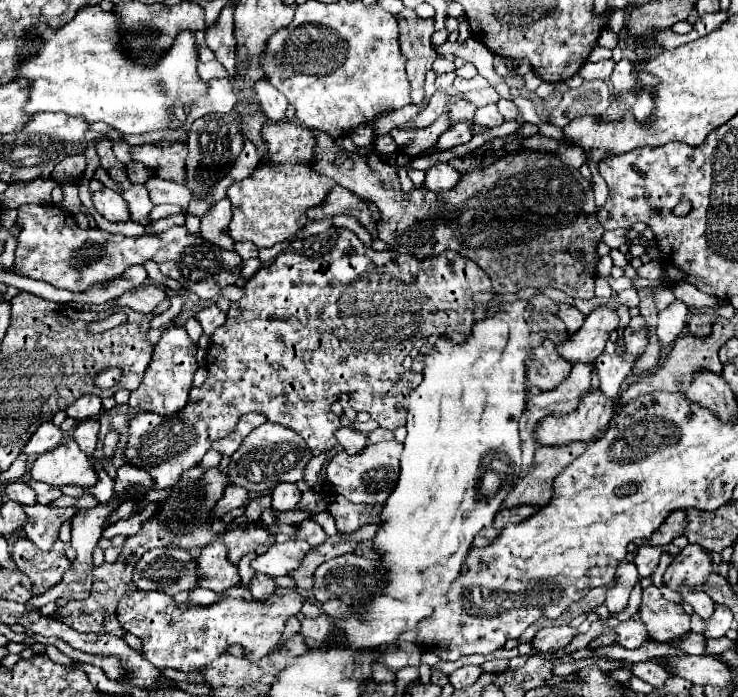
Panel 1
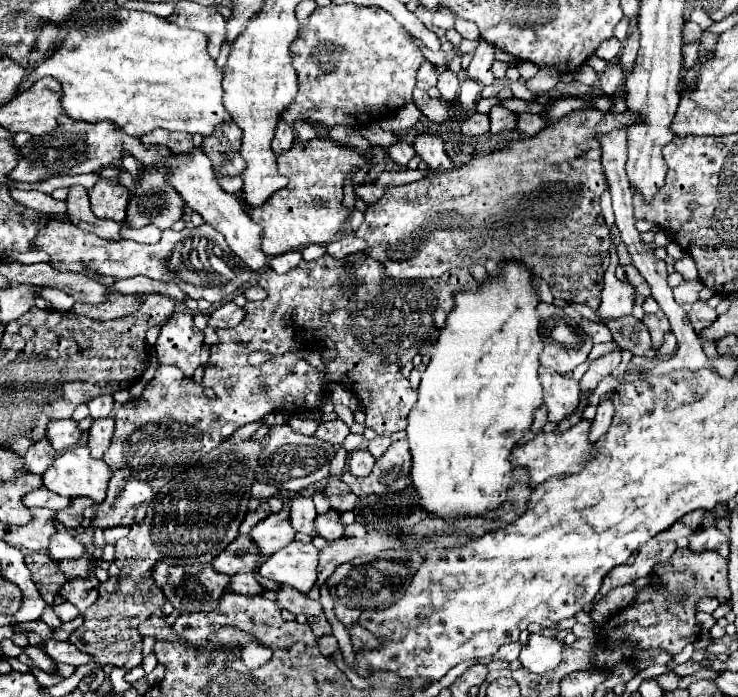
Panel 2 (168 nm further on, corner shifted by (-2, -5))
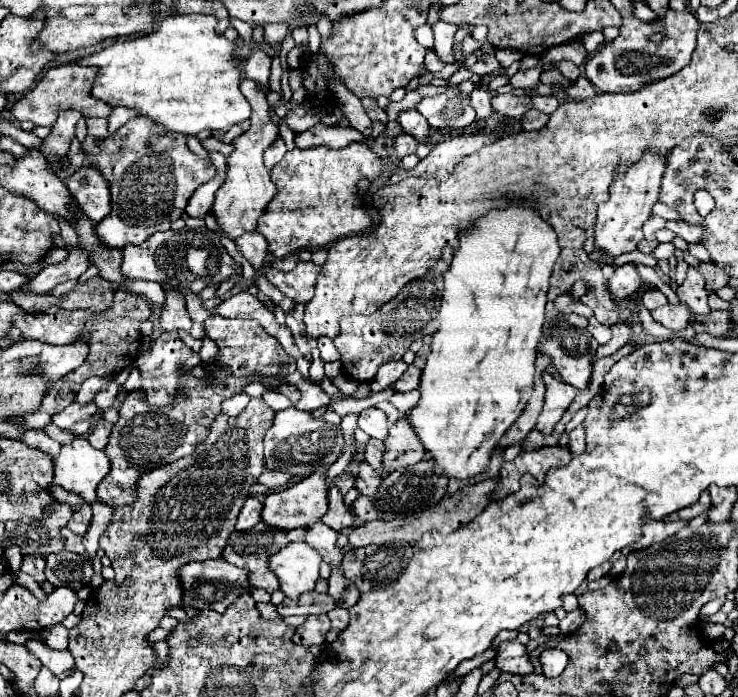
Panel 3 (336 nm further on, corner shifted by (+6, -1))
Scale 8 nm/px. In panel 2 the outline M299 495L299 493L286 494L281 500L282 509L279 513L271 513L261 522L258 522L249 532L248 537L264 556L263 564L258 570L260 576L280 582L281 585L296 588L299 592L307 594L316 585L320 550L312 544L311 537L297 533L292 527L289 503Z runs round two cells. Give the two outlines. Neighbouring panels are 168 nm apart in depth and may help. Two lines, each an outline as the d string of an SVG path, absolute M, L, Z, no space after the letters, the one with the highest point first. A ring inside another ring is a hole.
M286 494L281 500L279 513L269 514L249 532L248 537L260 549L262 556L274 554L295 540L297 532L291 524L289 503L299 495Z
M297 533L293 542L290 542L290 544L274 554L264 556L263 564L258 572L264 578L280 582L281 585L296 588L299 592L307 594L316 585L319 555L320 550L312 544L311 537L306 534Z

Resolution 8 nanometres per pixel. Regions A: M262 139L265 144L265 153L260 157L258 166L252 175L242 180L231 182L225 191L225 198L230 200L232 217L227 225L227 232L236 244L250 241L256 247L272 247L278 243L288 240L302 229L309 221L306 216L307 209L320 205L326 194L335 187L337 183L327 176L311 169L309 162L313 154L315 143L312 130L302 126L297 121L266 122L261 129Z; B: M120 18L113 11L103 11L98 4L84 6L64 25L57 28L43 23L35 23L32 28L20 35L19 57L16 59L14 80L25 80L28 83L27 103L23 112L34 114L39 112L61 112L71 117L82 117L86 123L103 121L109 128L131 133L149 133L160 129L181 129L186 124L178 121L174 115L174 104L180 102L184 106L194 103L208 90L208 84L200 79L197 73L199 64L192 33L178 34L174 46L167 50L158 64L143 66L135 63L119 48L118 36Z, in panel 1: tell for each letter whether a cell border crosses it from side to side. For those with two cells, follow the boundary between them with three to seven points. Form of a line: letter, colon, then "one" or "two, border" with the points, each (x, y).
A: one
B: one

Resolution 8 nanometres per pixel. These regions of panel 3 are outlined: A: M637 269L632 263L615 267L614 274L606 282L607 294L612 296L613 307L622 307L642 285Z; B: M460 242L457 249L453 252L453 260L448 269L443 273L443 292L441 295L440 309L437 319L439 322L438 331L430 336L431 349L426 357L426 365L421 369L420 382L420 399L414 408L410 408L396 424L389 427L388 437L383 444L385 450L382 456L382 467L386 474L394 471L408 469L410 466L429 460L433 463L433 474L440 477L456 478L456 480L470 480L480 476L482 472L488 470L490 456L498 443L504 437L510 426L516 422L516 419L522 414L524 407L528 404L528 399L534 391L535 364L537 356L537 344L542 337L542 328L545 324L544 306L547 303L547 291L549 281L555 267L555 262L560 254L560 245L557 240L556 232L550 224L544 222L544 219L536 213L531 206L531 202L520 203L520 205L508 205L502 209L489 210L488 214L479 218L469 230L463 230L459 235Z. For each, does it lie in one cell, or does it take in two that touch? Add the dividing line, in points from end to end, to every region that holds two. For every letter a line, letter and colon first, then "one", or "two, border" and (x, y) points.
A: one
B: two, border (404, 414), (426, 452), (427, 458)

